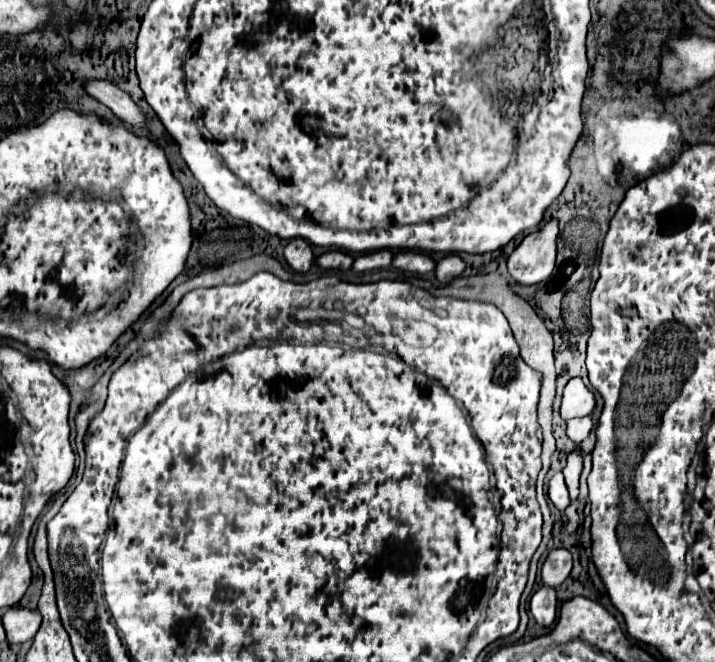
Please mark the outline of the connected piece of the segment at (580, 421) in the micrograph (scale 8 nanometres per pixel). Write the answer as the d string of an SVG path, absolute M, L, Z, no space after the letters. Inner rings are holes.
M586 416L586 418L574 418L574 420L568 420L566 422L566 434L572 442L580 444L584 438L588 438L590 430L592 430L592 418Z

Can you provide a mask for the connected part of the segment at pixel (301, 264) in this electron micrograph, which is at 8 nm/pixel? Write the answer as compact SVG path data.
M296 238L296 240L292 240L286 246L284 258L292 266L292 270L296 270L296 272L308 272L308 268L312 266L312 260L314 260L312 246L306 240Z

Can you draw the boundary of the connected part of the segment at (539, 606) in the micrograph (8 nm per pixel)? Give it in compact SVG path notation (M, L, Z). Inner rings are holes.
M542 586L530 600L530 612L540 626L550 628L556 620L556 592Z

